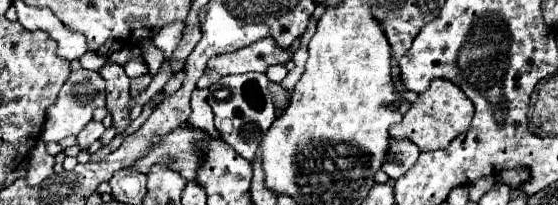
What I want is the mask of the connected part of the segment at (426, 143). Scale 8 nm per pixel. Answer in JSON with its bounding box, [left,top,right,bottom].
[388,79,474,151]

